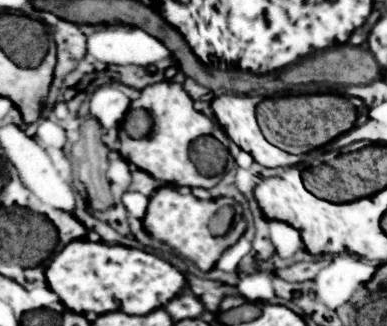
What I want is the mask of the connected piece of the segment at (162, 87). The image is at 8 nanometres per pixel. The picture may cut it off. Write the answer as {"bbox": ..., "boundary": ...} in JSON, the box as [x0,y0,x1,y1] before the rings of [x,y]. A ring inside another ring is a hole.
{"bbox":[119,82,231,188],"boundary":[[[157,82],[151,86],[145,86],[141,90],[141,96],[131,102],[131,108],[145,108],[151,112],[155,120],[155,128],[151,136],[145,136],[141,140],[129,138],[124,130],[119,132],[119,154],[135,164],[139,170],[147,172],[155,180],[177,184],[177,186],[187,186],[187,188],[213,188],[217,180],[209,180],[207,176],[201,176],[193,162],[189,160],[189,144],[199,138],[199,136],[217,136],[221,142],[231,142],[225,132],[219,128],[217,122],[207,118],[205,114],[197,112],[193,108],[193,100],[189,94],[183,90],[181,84],[177,82]]]}

